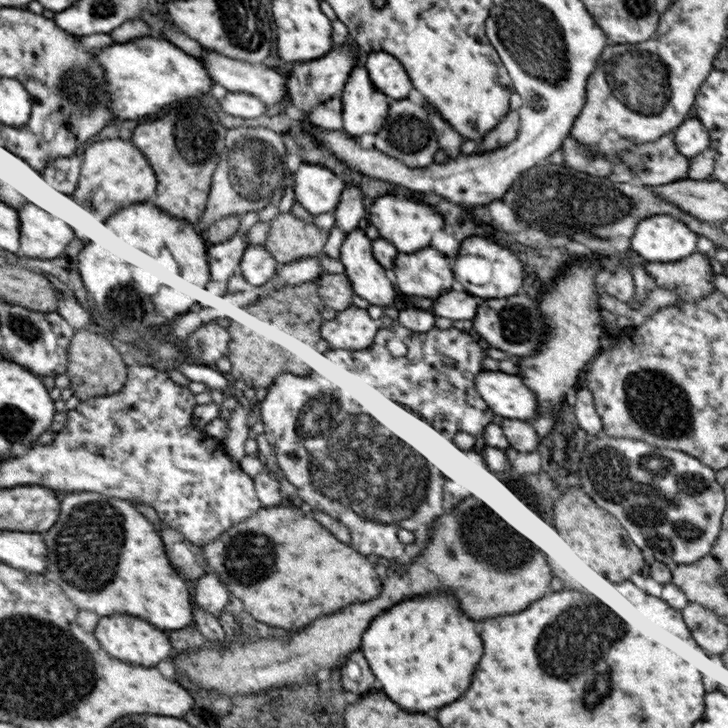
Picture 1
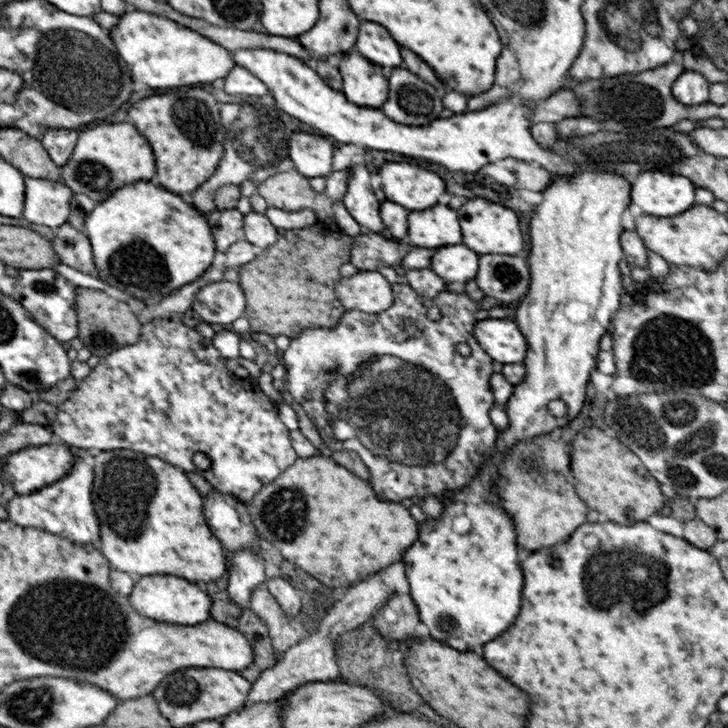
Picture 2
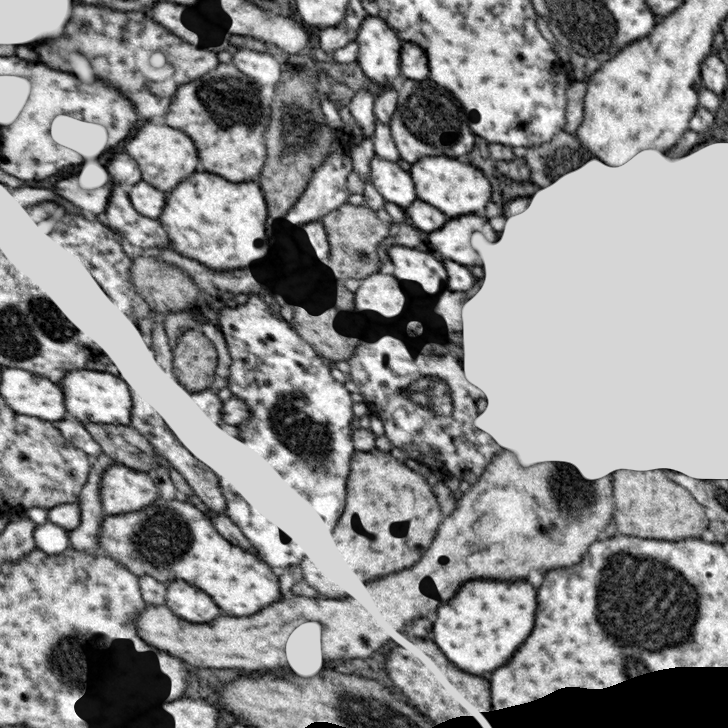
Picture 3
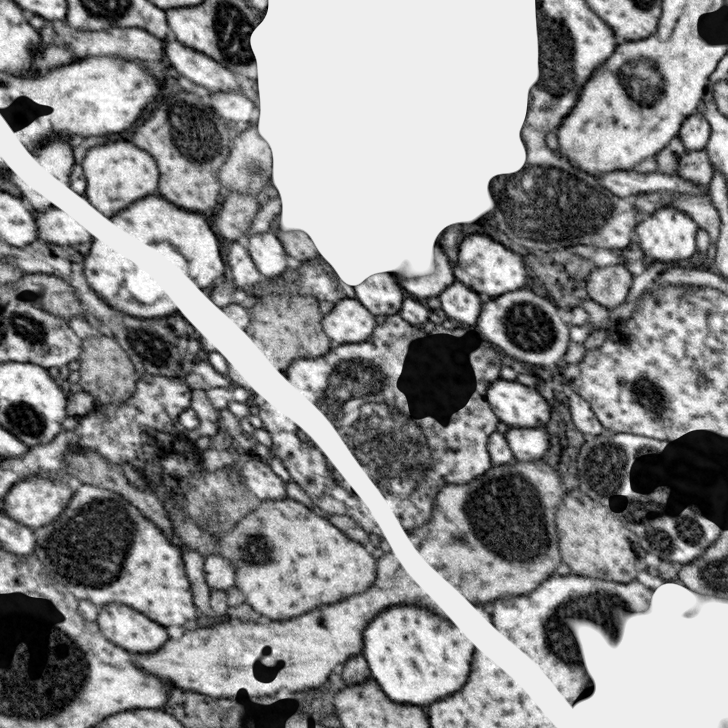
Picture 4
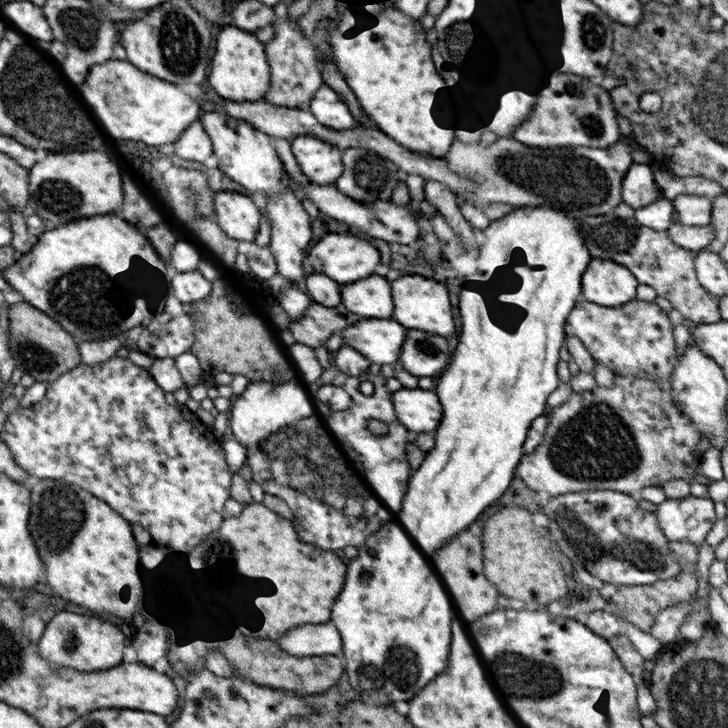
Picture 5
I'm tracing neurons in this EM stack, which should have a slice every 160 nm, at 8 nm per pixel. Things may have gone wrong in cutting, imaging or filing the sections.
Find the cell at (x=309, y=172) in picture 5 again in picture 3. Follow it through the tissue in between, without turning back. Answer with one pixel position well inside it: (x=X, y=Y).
(x=379, y=52)

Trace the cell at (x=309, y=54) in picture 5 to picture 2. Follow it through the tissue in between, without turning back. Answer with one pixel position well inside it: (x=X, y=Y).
(x=337, y=33)

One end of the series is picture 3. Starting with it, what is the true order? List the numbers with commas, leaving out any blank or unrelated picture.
3, 4, 1, 2, 5

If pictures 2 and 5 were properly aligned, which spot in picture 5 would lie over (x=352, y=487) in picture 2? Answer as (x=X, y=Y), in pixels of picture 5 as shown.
(x=284, y=532)

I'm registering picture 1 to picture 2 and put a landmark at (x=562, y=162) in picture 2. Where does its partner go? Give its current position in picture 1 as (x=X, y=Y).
(x=562, y=212)

